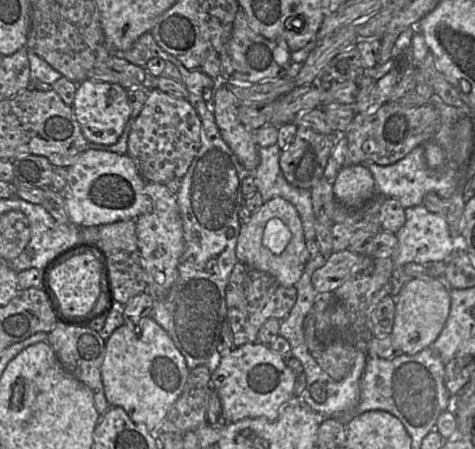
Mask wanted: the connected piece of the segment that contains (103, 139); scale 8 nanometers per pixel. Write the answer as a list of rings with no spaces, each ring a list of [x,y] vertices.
[[[86,79],[79,83],[72,107],[83,135],[95,144],[115,144],[131,118],[127,90],[119,84],[99,80]]]

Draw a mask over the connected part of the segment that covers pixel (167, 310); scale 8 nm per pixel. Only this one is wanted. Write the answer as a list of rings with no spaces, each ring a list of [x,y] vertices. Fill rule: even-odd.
[[[146,32],[143,35],[141,35],[131,46],[130,49],[127,51],[120,53],[120,54],[111,54],[116,56],[121,56],[124,59],[128,60],[130,63],[134,65],[138,65],[140,67],[145,67],[147,62],[155,57],[161,58],[164,61],[169,61],[177,66],[181,73],[181,82],[186,86],[188,91],[188,97],[187,100],[190,102],[190,104],[195,108],[201,123],[202,123],[202,132],[201,132],[201,146],[194,157],[191,165],[188,168],[188,171],[186,174],[181,178],[181,186],[176,194],[176,201],[178,203],[180,215],[182,218],[182,225],[183,225],[183,237],[184,237],[184,250],[182,253],[182,256],[180,258],[179,264],[178,264],[178,276],[169,289],[168,293],[163,299],[156,299],[154,301],[154,307],[150,313],[150,316],[163,328],[167,331],[167,333],[172,338],[175,346],[180,351],[180,353],[185,358],[187,367],[192,370],[196,368],[199,365],[207,365],[207,363],[210,360],[210,357],[215,352],[215,349],[217,349],[217,344],[219,340],[219,334],[221,332],[222,324],[227,319],[227,312],[226,312],[226,286],[229,282],[229,278],[231,275],[231,272],[235,266],[235,264],[238,262],[237,256],[236,256],[236,245],[238,241],[238,236],[240,234],[241,225],[239,223],[239,211],[242,207],[242,205],[245,202],[243,193],[242,193],[242,185],[243,180],[249,175],[253,174],[252,172],[249,172],[239,161],[238,157],[235,155],[235,153],[231,150],[229,145],[225,142],[225,140],[222,138],[220,130],[216,124],[215,116],[212,113],[212,107],[208,105],[208,103],[203,99],[203,91],[205,88],[213,88],[215,86],[215,80],[211,77],[209,77],[207,74],[205,74],[201,70],[188,70],[186,69],[182,63],[175,58],[173,55],[168,54],[165,52],[155,41],[153,38],[151,32]]]

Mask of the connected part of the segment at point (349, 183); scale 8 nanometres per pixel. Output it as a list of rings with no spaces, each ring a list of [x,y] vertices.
[[[362,164],[343,167],[333,182],[337,203],[356,209],[376,194],[376,182],[372,173]]]

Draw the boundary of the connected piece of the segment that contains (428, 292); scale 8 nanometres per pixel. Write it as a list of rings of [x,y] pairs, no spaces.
[[[443,277],[412,278],[395,297],[395,316],[390,334],[394,346],[403,354],[414,355],[431,346],[442,331],[450,311],[449,287]]]

